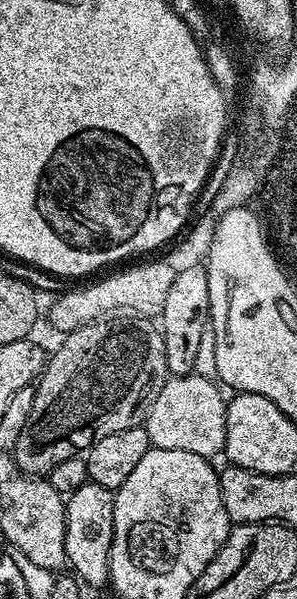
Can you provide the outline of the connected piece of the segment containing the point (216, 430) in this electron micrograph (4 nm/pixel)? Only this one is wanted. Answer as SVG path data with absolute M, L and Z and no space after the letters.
M195 371L186 377L169 376L167 380L157 391L156 398L148 409L148 418L142 421L149 442L158 449L190 451L193 455L202 455L209 459L215 458L215 453L223 454L226 439L226 397L225 394L220 394L221 386L213 379L200 377Z

